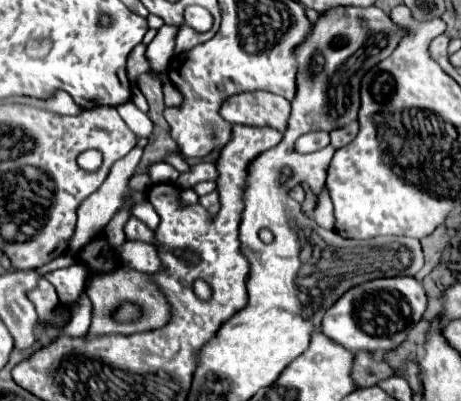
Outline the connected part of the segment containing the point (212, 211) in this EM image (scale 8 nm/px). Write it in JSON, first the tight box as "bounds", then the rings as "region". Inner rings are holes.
{"bounds":[199,191,220,216],"region":[[[213,191],[199,198],[199,204],[209,212],[209,216],[215,216],[220,209],[220,201],[217,191]]]}

